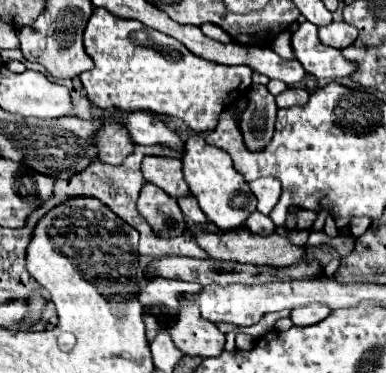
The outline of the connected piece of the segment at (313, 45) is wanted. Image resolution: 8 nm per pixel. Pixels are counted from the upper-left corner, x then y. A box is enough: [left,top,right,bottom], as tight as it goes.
[292,21,354,81]

